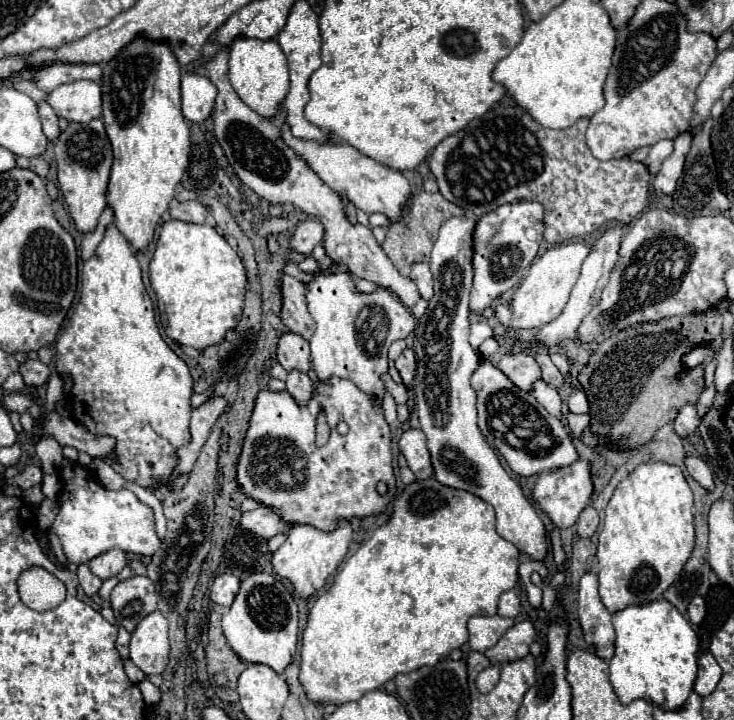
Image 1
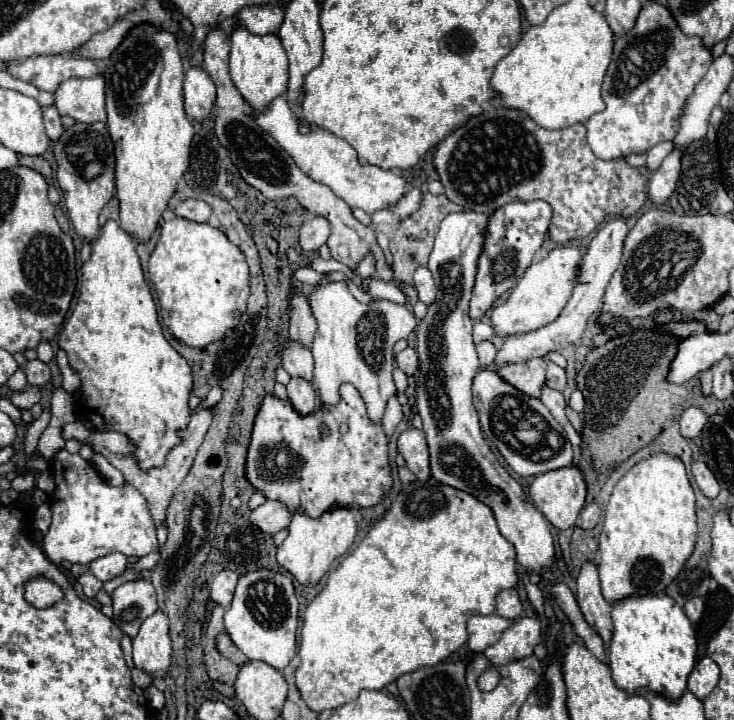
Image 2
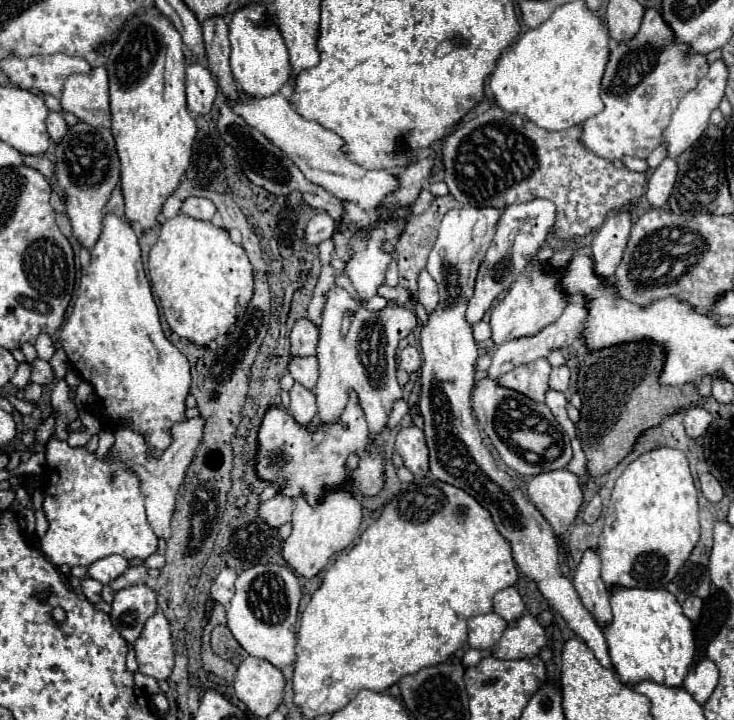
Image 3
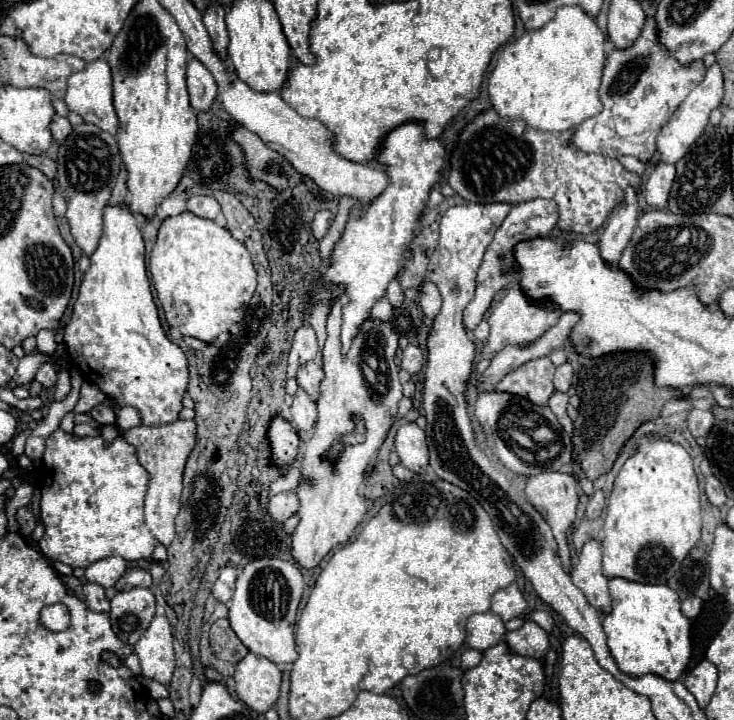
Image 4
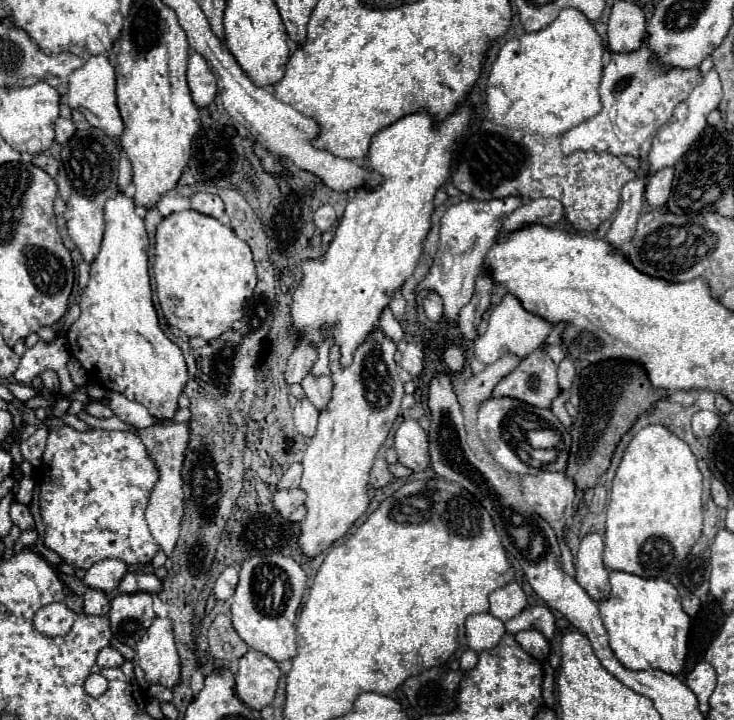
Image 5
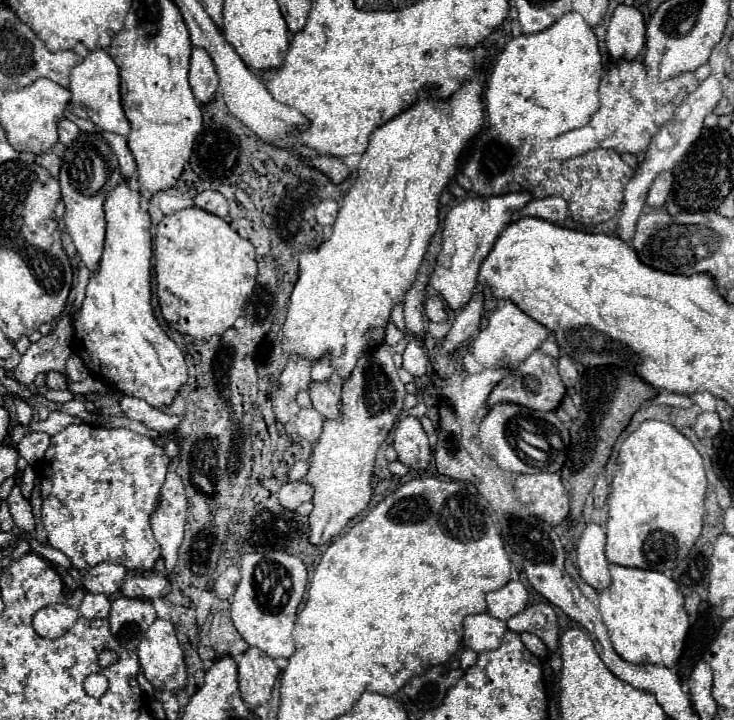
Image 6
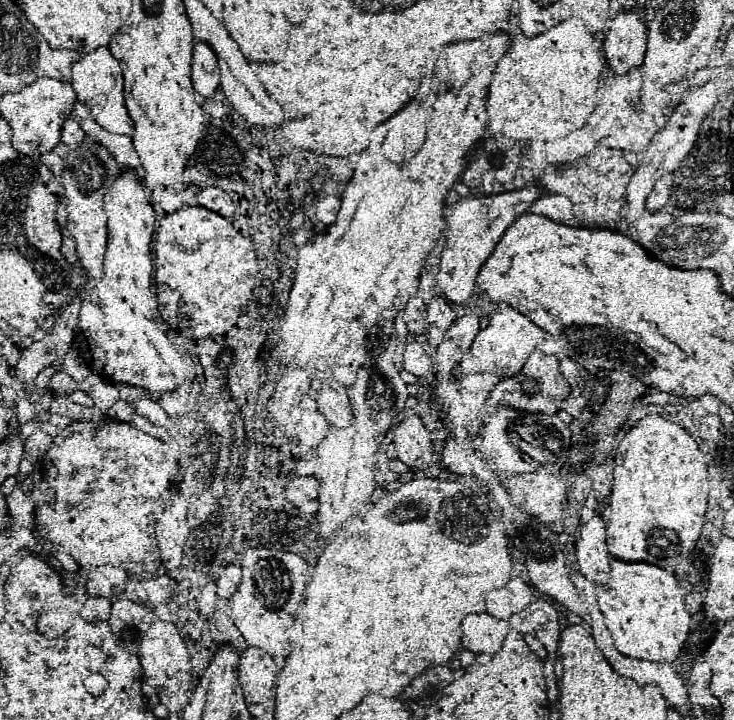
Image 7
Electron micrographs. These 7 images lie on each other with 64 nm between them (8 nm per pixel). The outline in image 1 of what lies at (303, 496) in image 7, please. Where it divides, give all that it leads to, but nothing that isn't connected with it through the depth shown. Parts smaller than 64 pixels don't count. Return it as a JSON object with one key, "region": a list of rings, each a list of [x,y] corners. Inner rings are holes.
{"region":[[[260,506],[252,512],[244,512],[240,524],[242,524],[242,528],[246,528],[266,540],[280,532],[286,532],[286,528],[288,528],[288,524],[280,518],[280,514],[270,506]]]}

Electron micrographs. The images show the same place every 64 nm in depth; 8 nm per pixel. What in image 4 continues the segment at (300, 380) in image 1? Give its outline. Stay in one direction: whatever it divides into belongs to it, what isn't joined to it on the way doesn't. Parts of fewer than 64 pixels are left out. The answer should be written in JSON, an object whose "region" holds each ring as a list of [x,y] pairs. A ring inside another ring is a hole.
{"region":[[[298,390],[292,404],[292,418],[300,432],[308,432],[316,424],[316,404],[306,396],[306,392]]]}

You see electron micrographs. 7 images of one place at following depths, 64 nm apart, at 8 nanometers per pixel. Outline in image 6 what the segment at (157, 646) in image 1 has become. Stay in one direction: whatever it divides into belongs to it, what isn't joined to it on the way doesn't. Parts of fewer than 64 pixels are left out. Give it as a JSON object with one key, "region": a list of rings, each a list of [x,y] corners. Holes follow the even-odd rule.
{"region":[[[156,620],[138,646],[138,662],[144,676],[162,690],[182,690],[186,686],[184,656],[170,620]]]}

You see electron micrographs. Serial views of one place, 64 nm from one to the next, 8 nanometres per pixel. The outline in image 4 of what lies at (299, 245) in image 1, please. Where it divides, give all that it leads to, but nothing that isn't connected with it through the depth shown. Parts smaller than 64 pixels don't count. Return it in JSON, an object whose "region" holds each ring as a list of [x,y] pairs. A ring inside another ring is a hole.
{"region":[[[320,210],[320,212],[316,212],[316,216],[314,216],[314,220],[312,220],[312,232],[314,232],[314,236],[316,236],[318,240],[328,232],[332,220],[334,220],[334,214],[332,214],[330,210]]]}

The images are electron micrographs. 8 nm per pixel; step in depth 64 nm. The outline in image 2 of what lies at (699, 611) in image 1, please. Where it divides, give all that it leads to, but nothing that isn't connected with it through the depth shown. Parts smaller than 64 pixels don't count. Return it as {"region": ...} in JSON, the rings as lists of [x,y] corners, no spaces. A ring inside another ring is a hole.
{"region":[[[690,598],[686,604],[684,604],[684,612],[686,616],[690,618],[692,624],[696,624],[704,612],[704,600],[702,598]]]}

